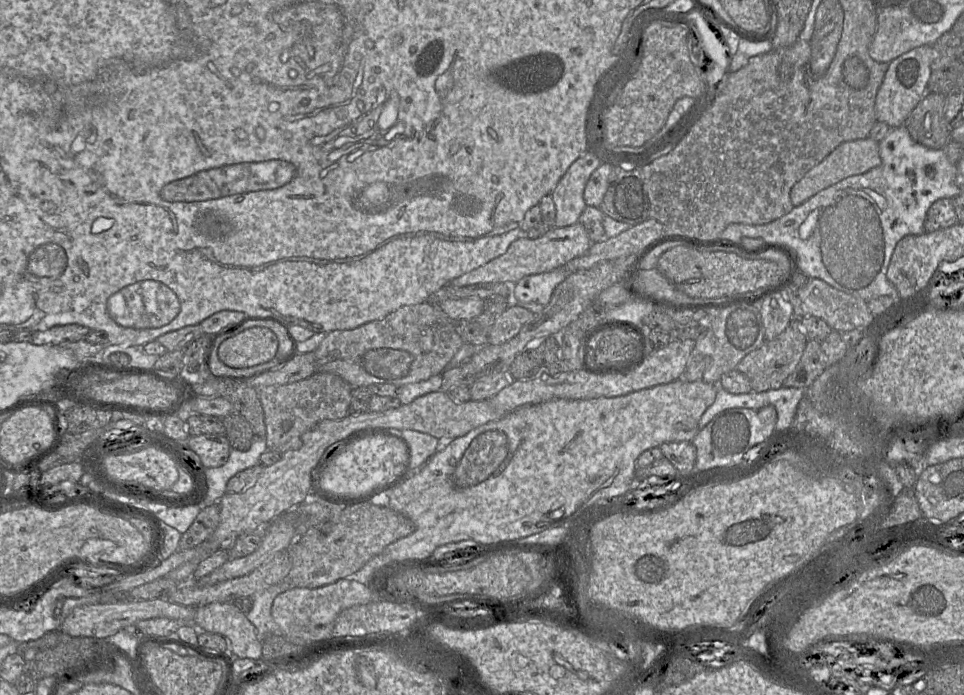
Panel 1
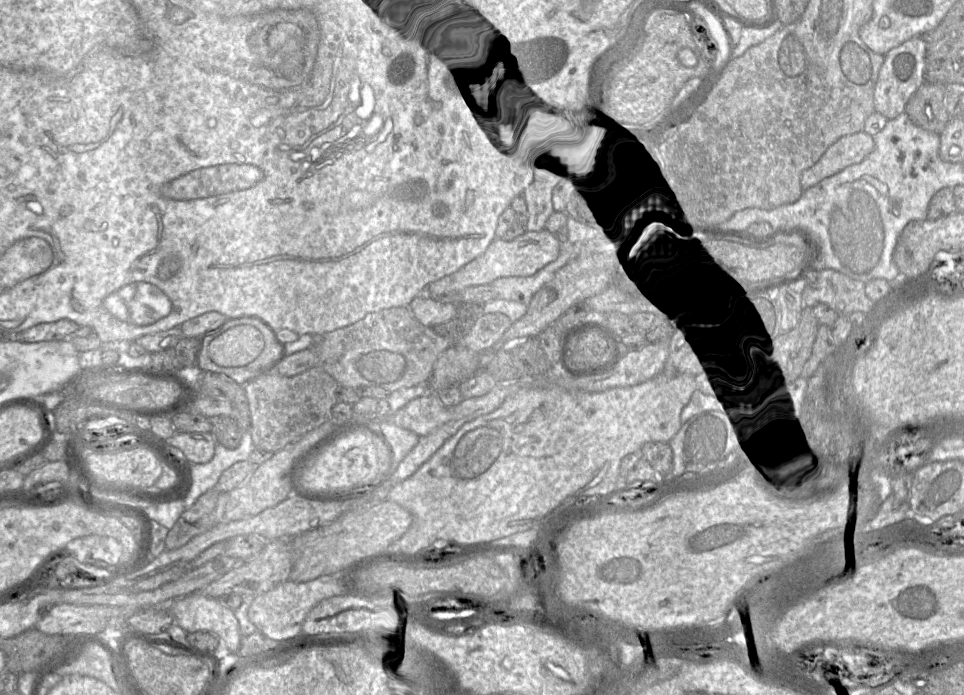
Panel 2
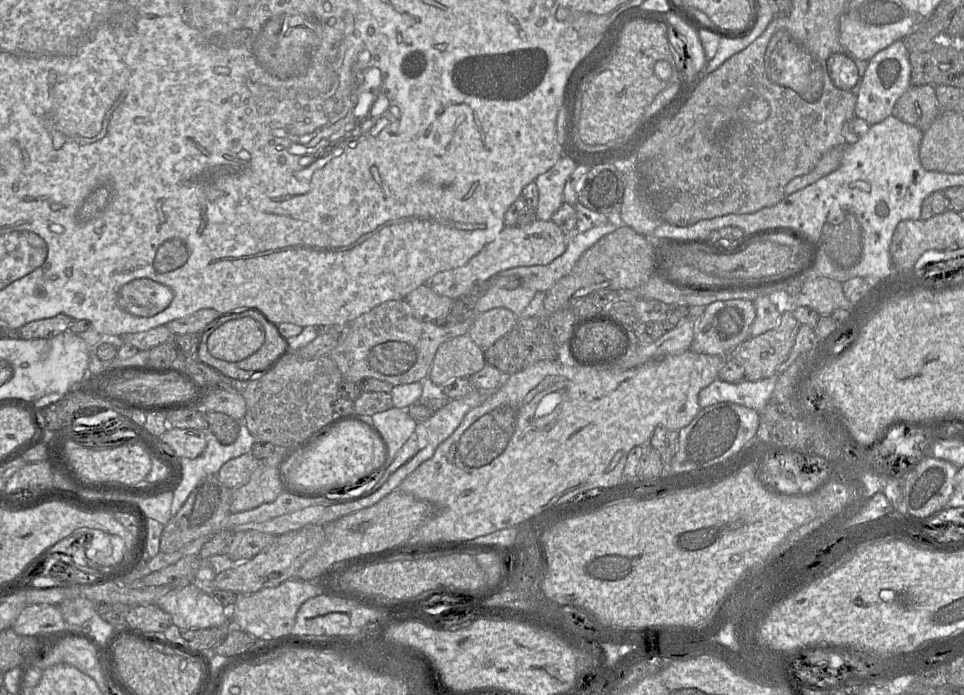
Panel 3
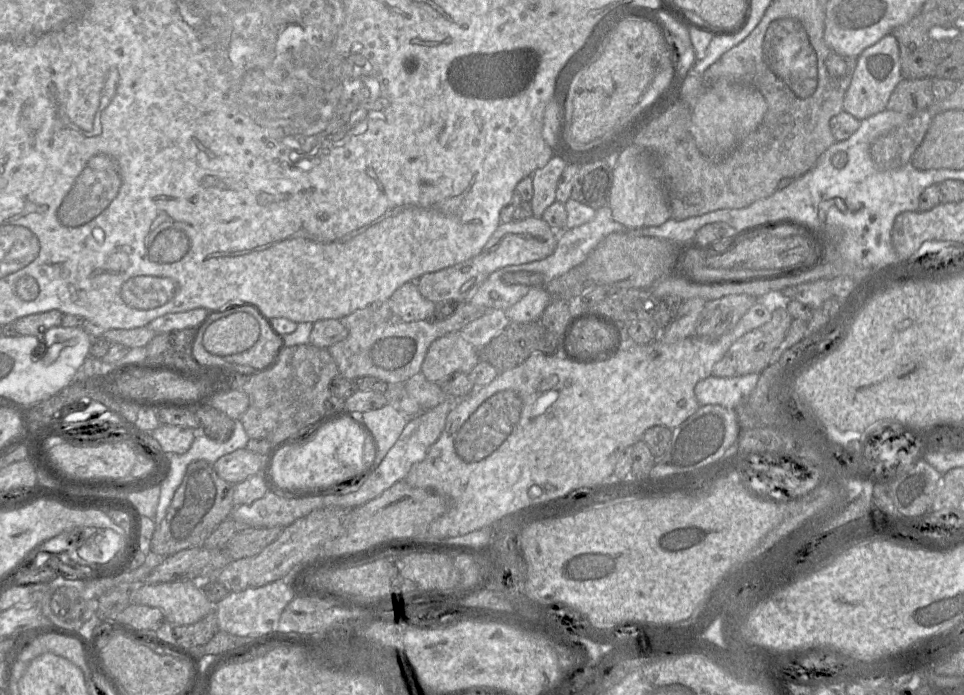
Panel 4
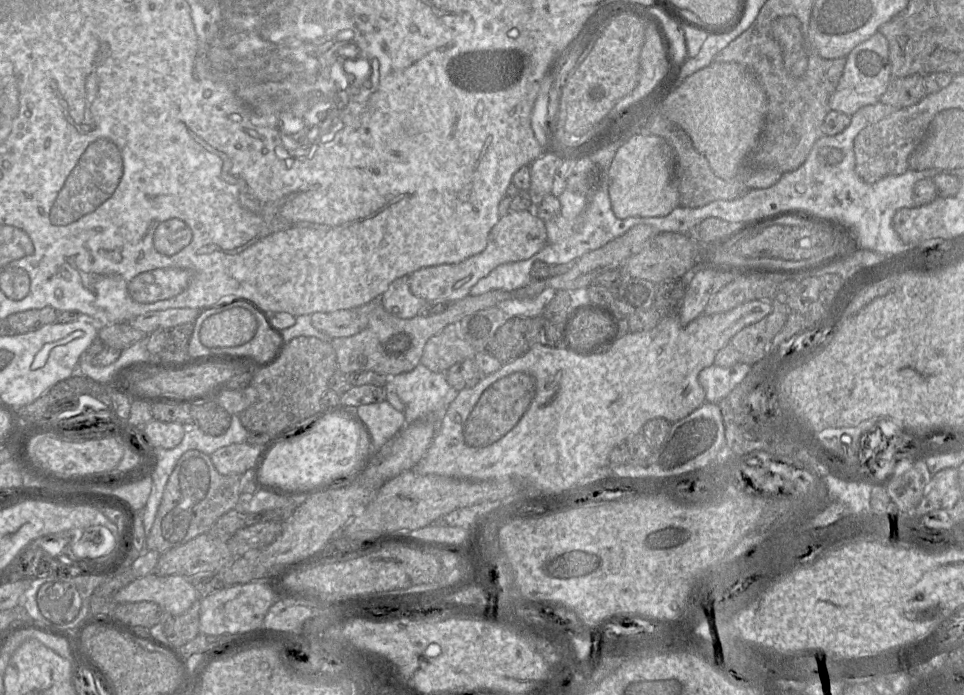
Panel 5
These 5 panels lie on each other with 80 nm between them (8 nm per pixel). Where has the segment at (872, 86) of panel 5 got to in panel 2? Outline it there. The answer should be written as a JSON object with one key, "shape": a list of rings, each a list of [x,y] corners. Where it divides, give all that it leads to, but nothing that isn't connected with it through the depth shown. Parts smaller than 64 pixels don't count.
{"shape":[[[922,37],[911,38],[884,55],[884,62],[874,87],[874,112],[891,120],[902,114],[916,90],[925,82],[926,42]]]}

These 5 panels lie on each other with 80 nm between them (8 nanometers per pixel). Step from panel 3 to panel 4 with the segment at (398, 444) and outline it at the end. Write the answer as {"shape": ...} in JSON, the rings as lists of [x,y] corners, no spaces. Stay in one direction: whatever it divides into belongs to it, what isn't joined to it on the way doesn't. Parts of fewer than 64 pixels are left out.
{"shape":[[[389,404],[356,416],[377,444],[376,464],[383,460],[409,421],[409,417]]]}

